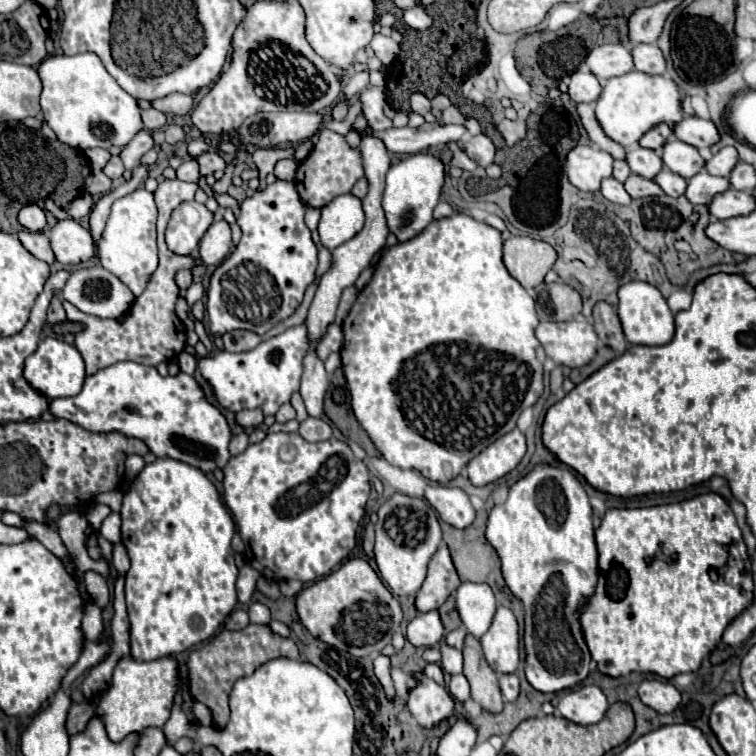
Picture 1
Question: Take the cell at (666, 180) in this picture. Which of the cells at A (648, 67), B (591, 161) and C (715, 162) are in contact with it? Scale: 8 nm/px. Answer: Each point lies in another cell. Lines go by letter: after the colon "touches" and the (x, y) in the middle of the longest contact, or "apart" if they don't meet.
A: apart
B: apart
C: apart

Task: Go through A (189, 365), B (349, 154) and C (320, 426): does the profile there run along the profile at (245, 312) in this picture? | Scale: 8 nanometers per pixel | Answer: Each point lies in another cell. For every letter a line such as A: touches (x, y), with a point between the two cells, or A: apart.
A: apart
B: touches (299, 194)
C: apart

